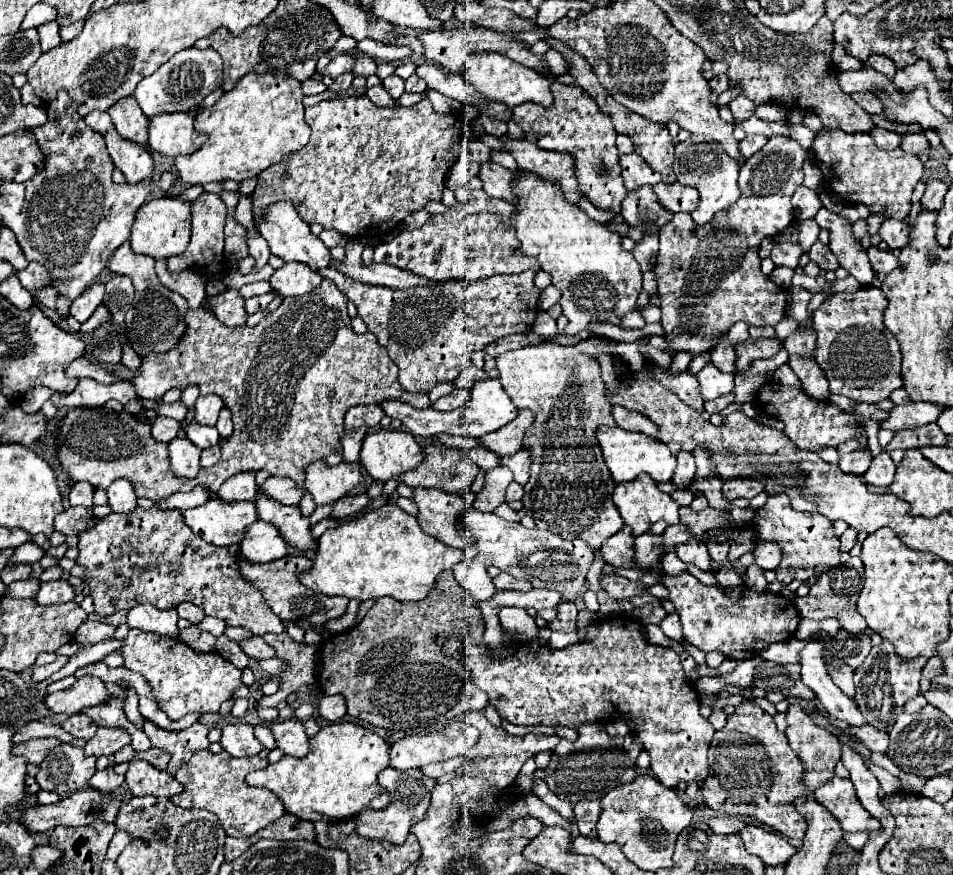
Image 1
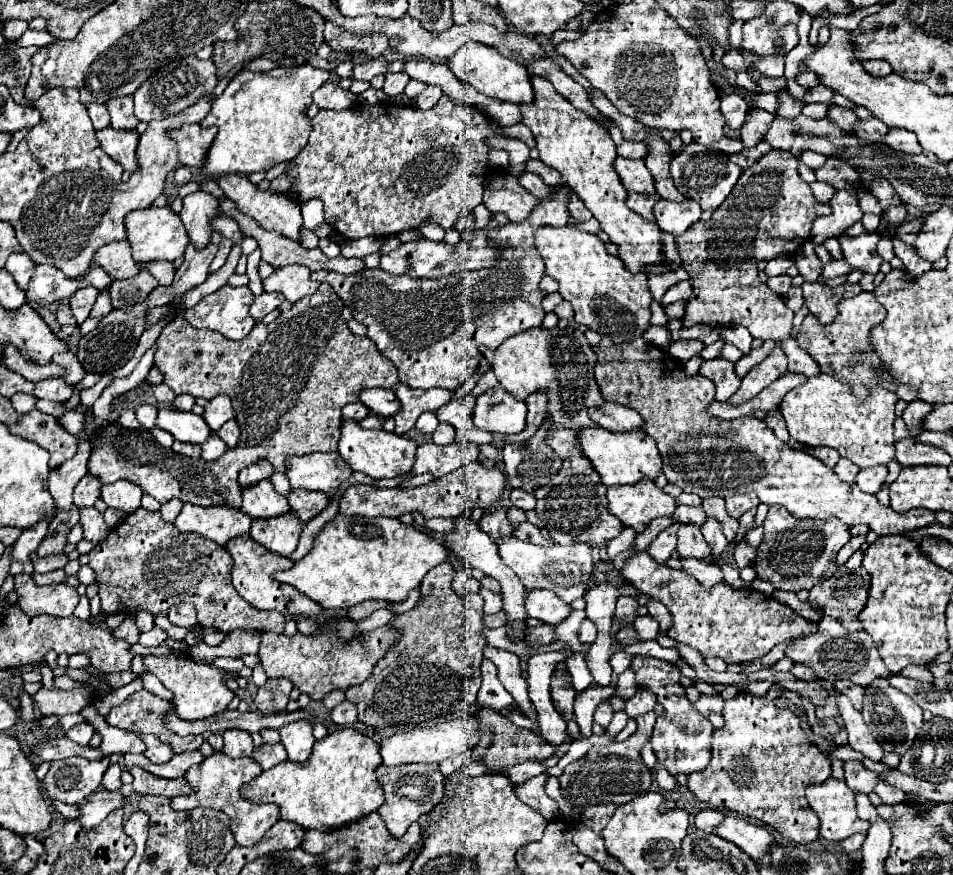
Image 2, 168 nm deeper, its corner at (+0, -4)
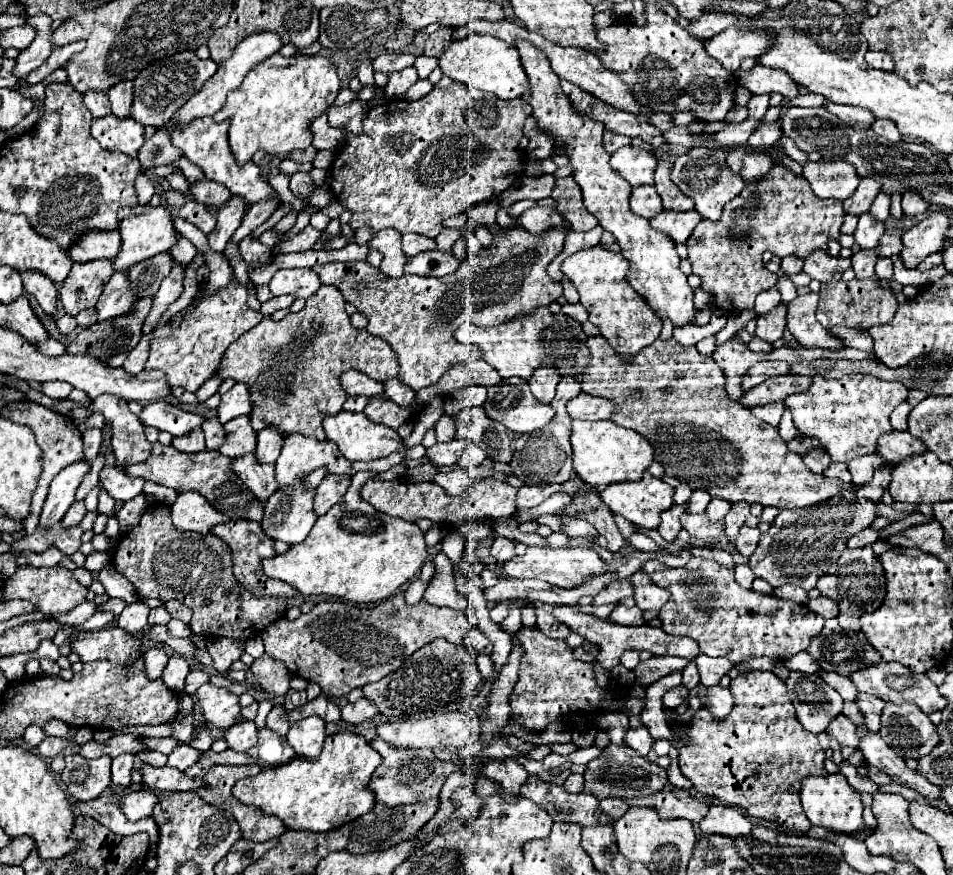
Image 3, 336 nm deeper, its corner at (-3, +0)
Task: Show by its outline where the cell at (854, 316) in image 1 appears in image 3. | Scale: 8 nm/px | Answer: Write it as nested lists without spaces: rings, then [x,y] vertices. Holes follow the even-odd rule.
[[[798,295],[788,305],[788,331],[802,347],[822,347],[822,349],[842,349],[844,345],[832,337],[814,317],[818,295]]]

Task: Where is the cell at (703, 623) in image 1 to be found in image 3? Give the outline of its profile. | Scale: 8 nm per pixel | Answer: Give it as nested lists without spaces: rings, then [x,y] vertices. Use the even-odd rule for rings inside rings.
[[[692,557],[688,565],[678,569],[652,559],[644,563],[642,571],[658,587],[671,593],[669,601],[658,613],[662,629],[668,635],[694,639],[708,657],[726,657],[730,663],[738,663],[766,655],[784,661],[790,655],[806,651],[812,637],[824,627],[824,619],[806,605],[744,589],[736,583],[732,569],[712,559]]]

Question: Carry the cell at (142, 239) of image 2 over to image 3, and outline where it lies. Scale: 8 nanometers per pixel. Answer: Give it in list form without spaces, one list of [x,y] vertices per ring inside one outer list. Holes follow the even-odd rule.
[[[164,205],[122,207],[122,211],[118,211],[118,231],[122,237],[122,247],[116,255],[116,259],[112,261],[114,271],[128,271],[132,265],[136,265],[144,259],[150,259],[156,253],[164,253],[176,243],[176,229],[172,225],[172,215]]]

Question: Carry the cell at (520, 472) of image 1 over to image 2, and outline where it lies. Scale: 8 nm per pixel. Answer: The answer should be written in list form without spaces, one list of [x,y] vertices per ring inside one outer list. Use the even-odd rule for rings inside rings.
[[[545,421],[535,433],[535,437],[531,437],[525,445],[503,447],[503,463],[505,463],[505,475],[507,475],[509,487],[519,487],[531,493],[533,489],[547,485],[551,475],[559,471],[561,467],[559,455],[555,455],[543,441],[547,427],[549,427],[549,421]]]

